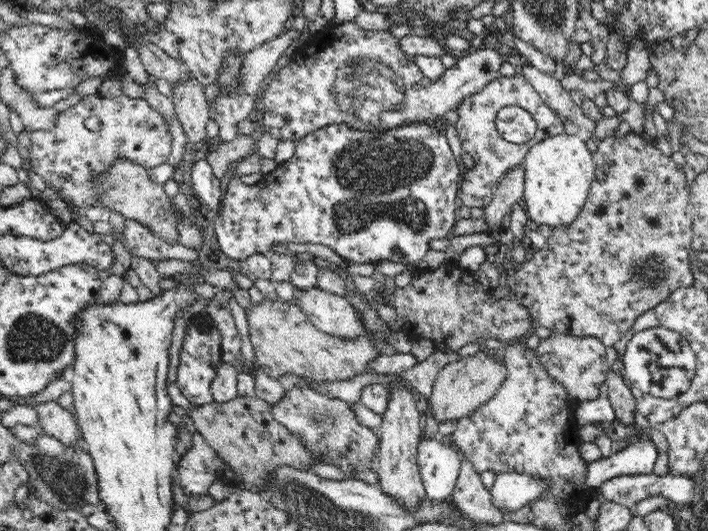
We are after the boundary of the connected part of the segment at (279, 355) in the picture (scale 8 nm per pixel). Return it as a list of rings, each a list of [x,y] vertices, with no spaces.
[[[265,298],[246,311],[250,342],[257,362],[263,371],[277,381],[282,374],[290,374],[313,381],[348,380],[367,372],[368,363],[378,356],[378,350],[366,335],[340,338],[318,330],[298,304]]]

